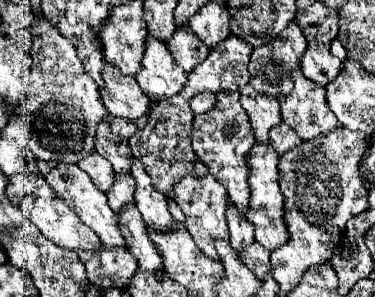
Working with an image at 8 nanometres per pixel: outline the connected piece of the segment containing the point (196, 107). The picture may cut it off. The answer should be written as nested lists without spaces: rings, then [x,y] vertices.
[[[197,93],[197,97],[189,99],[189,107],[193,113],[207,113],[215,107],[215,95],[213,93]]]

